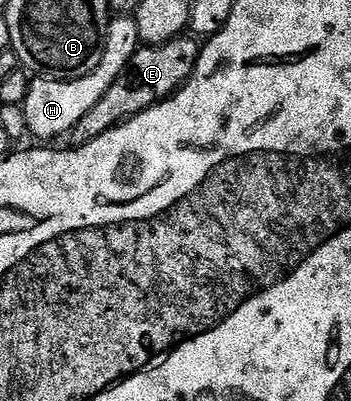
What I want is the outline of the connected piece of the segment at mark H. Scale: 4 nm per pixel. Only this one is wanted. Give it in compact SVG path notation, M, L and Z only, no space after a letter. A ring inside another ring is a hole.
M118 17L111 22L109 31L106 32L106 48L102 54L100 65L88 73L88 77L79 79L44 79L31 78L30 88L26 94L26 102L22 104L22 112L26 115L28 129L33 138L61 140L72 125L78 124L93 107L100 102L100 97L112 89L112 81L124 73L128 61L132 61L138 52L140 40L138 38L138 24L133 18Z

